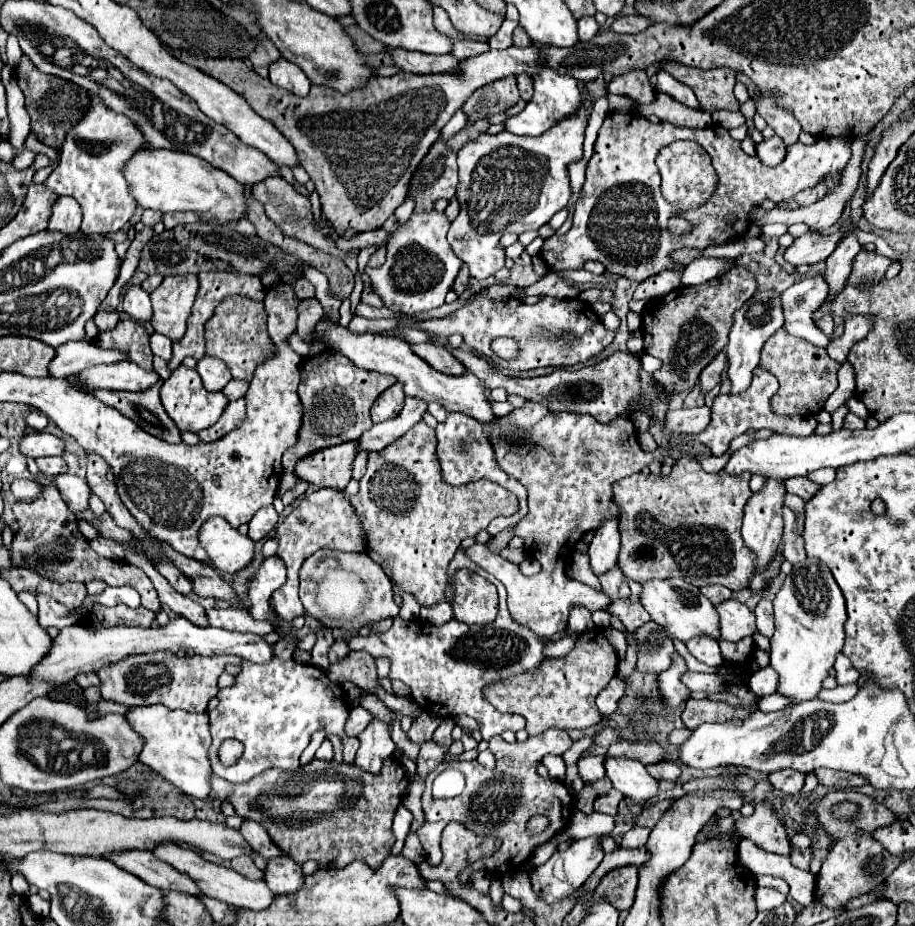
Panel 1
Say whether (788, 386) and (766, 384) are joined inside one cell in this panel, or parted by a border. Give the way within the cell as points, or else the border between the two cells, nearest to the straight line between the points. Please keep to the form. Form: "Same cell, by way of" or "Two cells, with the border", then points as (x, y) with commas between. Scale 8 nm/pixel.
Two cells, with the border (759, 366), (765, 368), (765, 371), (772, 373), (779, 382), (779, 390), (770, 400), (770, 408), (773, 413), (782, 416), (814, 416)

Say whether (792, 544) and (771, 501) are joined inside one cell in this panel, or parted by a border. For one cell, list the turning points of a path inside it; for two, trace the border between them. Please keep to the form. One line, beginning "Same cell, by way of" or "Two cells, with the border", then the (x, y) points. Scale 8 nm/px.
Two cells, with the border (781, 553), (782, 534), (784, 531), (782, 508), (785, 507)

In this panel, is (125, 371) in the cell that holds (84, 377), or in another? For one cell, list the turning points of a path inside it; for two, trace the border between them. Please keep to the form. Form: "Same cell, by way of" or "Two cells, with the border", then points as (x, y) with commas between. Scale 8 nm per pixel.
Same cell, by way of (104, 372)

